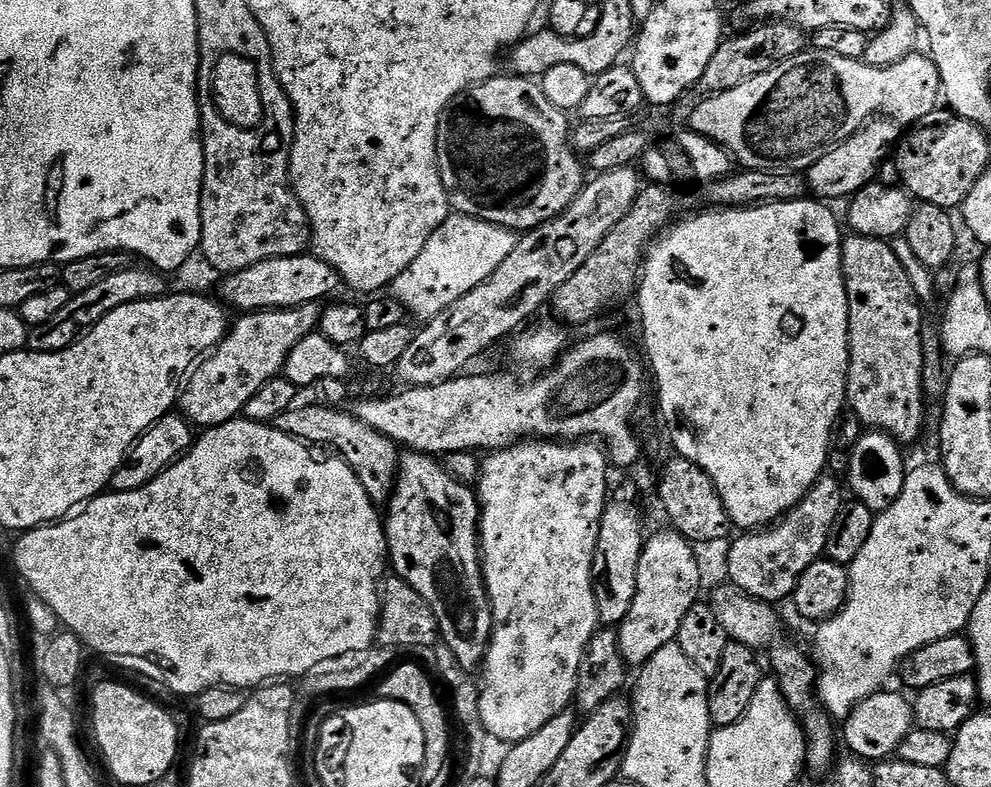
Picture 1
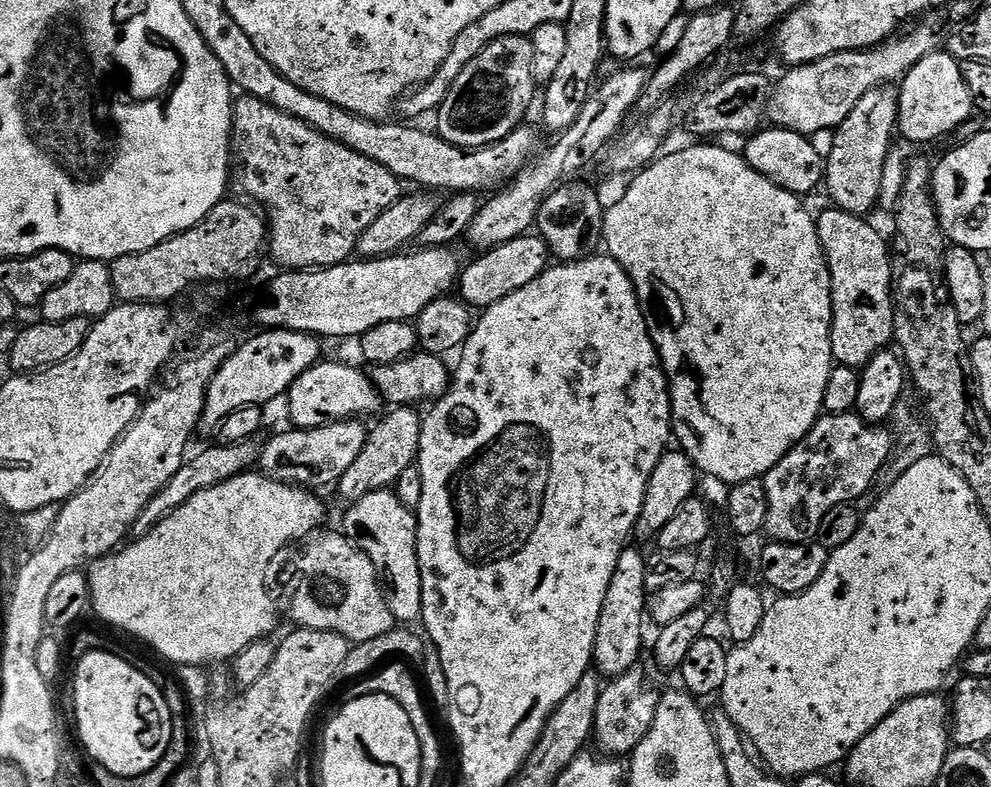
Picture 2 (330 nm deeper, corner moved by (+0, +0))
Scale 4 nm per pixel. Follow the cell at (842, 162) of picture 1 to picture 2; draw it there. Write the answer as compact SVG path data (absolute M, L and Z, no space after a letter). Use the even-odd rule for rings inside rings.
M939 50L929 54L928 57L922 58L920 62L913 66L902 77L902 91L900 92L900 119L898 121L899 135L904 135L903 139L909 145L912 144L928 144L931 140L940 140L943 136L948 135L959 129L974 116L972 107L972 95L966 86L966 78L962 78L962 70L960 69L961 61L952 56L946 50Z

